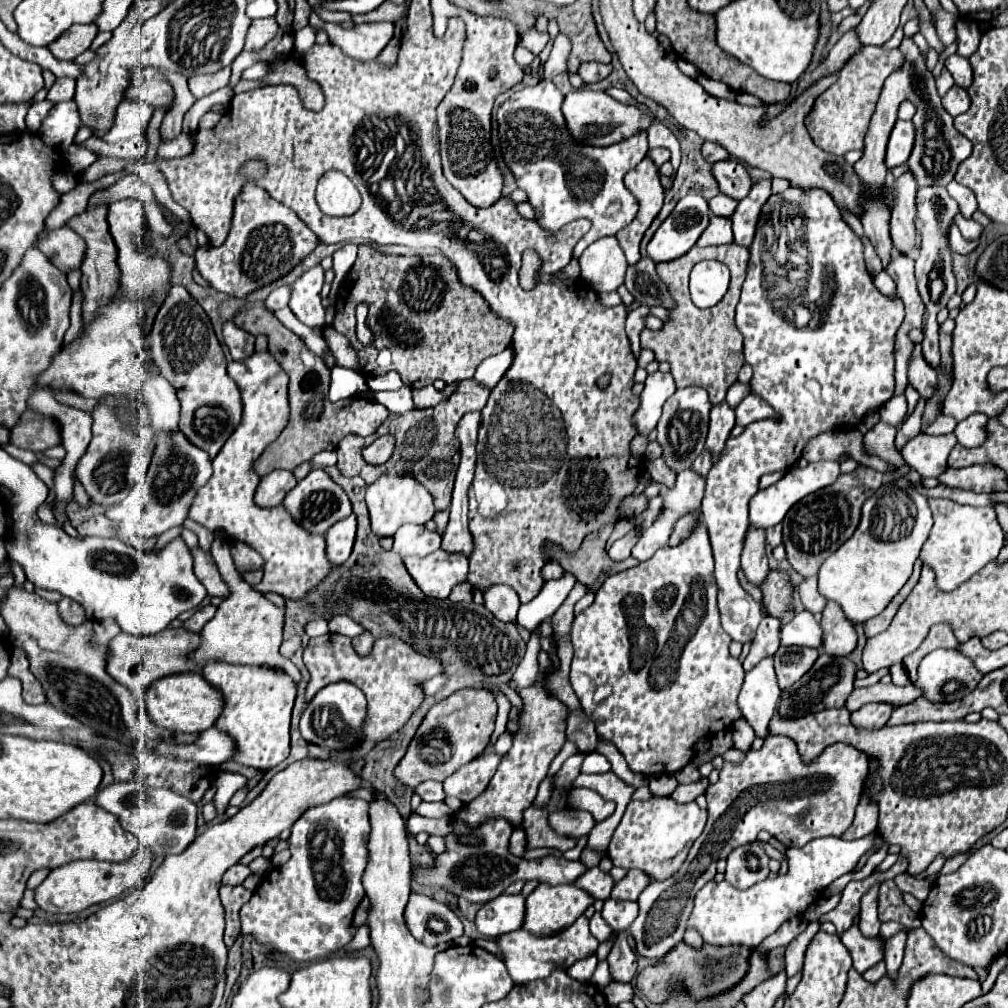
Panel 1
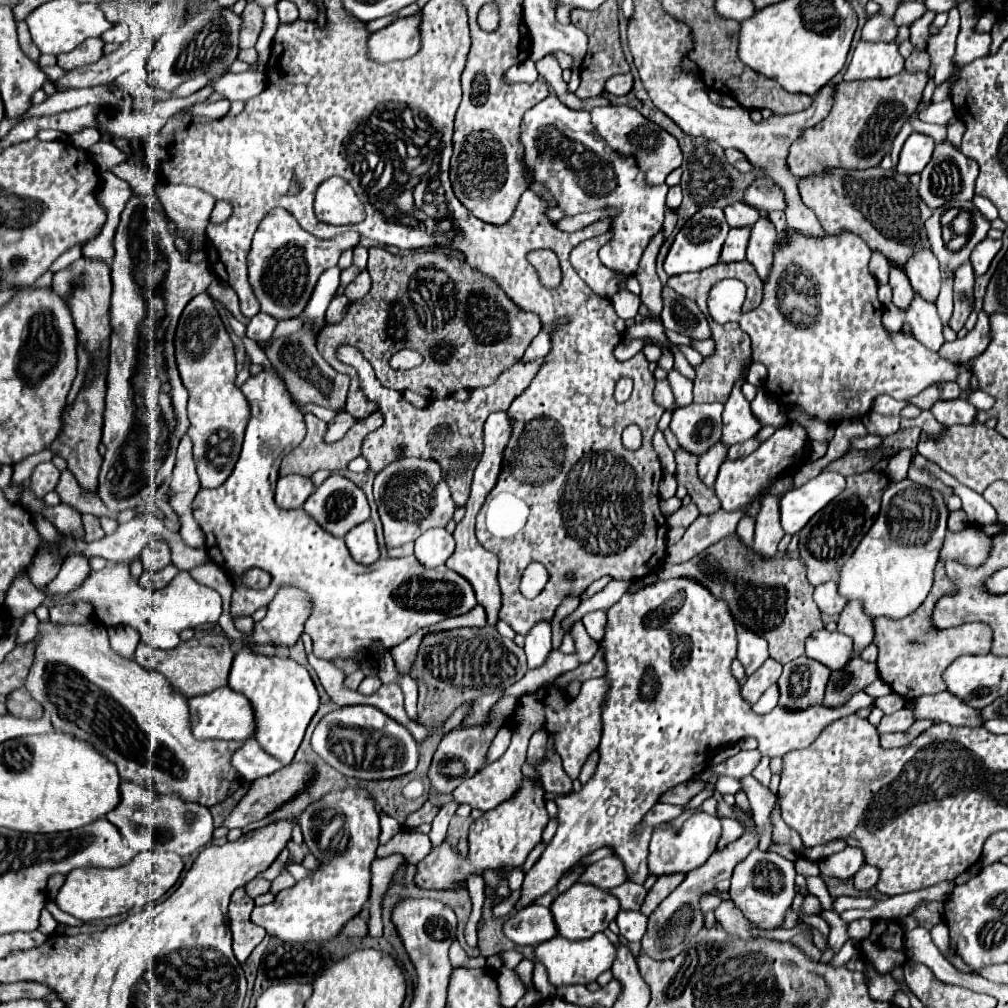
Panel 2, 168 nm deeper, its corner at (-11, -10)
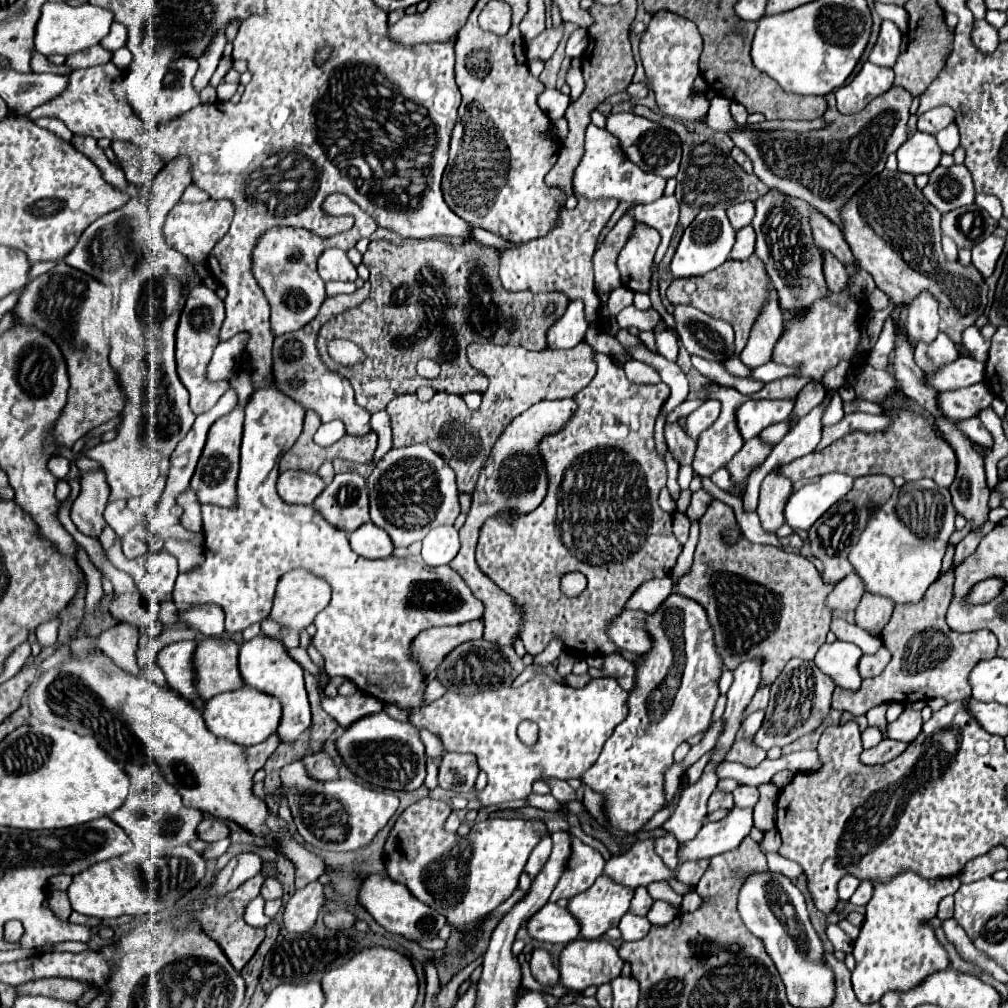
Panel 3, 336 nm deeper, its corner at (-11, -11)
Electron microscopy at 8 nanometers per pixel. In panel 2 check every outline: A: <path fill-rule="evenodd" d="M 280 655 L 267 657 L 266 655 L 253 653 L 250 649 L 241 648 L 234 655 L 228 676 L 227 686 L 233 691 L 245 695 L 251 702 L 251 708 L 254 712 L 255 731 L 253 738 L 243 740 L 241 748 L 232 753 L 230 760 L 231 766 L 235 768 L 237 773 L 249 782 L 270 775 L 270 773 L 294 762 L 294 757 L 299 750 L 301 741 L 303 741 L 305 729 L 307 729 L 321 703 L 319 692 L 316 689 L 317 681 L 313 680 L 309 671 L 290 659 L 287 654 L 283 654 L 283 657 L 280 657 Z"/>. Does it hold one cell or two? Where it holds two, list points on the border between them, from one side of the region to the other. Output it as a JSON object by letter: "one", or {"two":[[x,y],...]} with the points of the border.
{"A":{"two":[[253,738],[268,754],[283,765]]}}

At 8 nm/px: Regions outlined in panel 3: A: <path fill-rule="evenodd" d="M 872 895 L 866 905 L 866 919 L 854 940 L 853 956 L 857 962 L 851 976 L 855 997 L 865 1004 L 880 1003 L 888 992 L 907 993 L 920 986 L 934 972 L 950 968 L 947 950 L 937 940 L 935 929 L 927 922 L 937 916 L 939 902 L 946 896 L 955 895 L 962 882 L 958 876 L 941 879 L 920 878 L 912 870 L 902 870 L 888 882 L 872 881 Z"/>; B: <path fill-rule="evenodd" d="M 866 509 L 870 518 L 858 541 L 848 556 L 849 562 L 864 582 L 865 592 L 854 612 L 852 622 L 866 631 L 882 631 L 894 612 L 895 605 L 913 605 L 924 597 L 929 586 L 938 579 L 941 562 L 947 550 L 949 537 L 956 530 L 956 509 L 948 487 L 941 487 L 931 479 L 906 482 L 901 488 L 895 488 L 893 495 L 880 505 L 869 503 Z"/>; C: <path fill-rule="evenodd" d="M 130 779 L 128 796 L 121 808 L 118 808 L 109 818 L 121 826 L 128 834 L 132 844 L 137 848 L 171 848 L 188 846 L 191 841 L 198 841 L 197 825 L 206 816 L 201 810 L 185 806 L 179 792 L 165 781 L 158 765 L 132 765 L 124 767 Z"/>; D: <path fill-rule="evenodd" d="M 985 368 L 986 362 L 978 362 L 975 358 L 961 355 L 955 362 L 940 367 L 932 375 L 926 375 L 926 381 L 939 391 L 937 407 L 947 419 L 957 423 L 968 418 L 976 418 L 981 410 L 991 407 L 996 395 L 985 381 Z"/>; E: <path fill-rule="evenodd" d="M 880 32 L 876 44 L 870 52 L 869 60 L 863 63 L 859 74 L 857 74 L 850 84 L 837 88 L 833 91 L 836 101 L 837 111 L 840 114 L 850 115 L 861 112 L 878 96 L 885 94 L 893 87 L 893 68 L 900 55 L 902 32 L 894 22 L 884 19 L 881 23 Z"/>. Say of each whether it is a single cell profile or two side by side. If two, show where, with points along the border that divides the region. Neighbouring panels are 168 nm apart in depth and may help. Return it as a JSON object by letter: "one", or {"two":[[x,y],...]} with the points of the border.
{"A":"one","B":{"two":[[866,592],[885,595],[896,604]]},"C":"one","D":{"two":[[984,381],[978,381],[956,389],[939,391]]},"E":{"two":[[868,61],[880,65],[892,69]]}}

